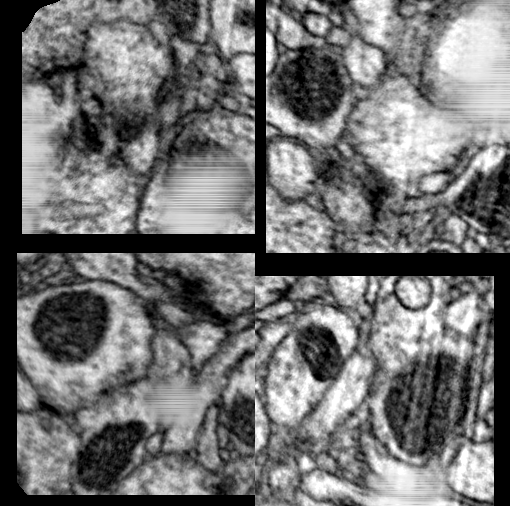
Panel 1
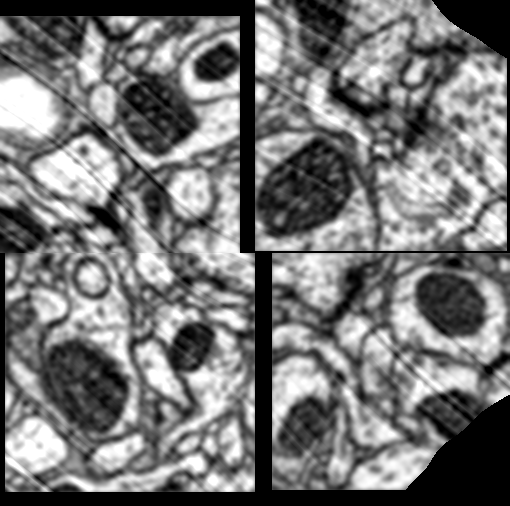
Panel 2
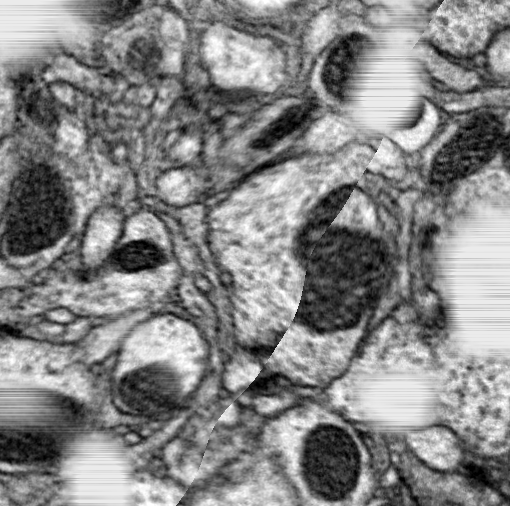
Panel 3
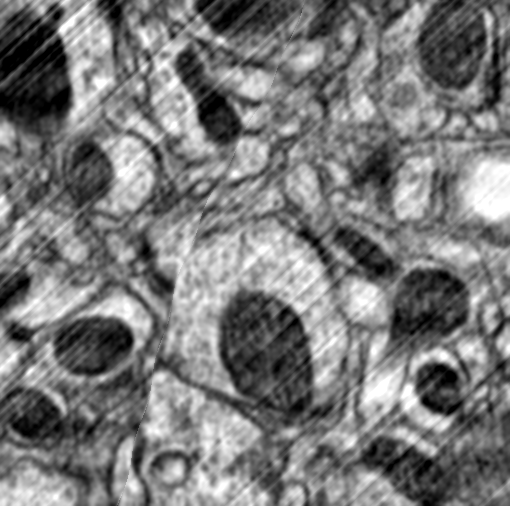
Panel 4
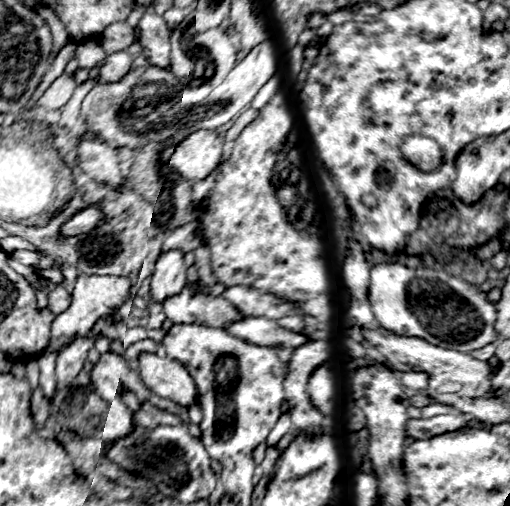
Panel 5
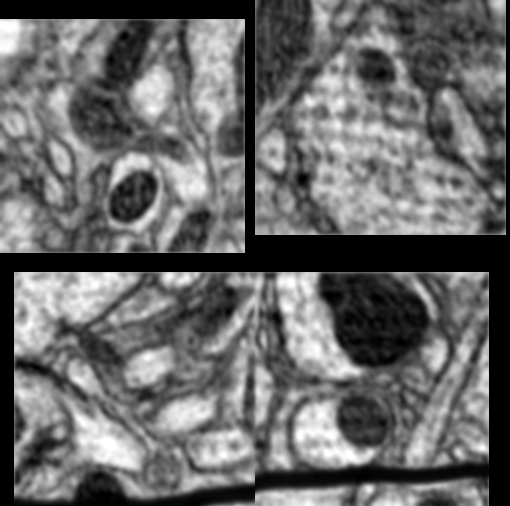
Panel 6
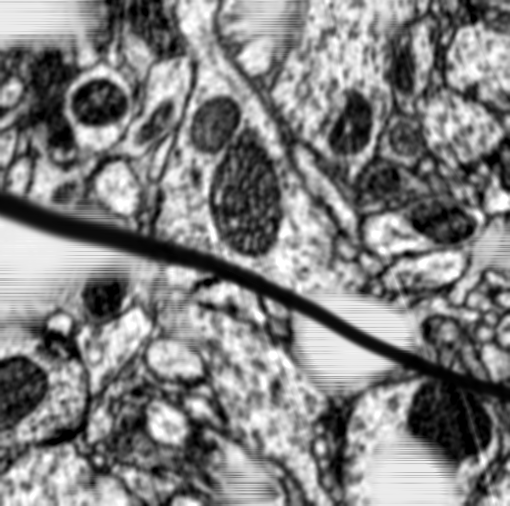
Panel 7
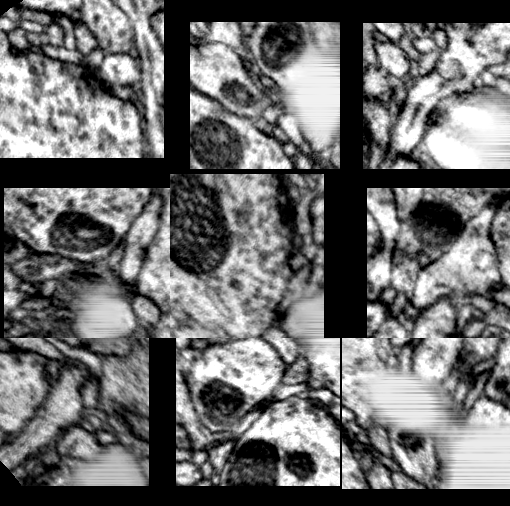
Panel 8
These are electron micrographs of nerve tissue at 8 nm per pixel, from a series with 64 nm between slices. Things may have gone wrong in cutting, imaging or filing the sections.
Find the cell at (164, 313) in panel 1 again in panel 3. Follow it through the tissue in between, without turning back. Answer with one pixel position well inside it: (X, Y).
(266, 404)

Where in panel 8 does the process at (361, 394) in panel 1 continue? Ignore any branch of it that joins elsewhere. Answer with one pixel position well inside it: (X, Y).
(435, 327)

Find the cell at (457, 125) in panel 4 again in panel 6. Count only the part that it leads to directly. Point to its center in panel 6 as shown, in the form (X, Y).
(45, 475)

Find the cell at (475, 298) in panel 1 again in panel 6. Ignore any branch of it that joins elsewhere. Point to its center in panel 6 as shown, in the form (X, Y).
(148, 365)

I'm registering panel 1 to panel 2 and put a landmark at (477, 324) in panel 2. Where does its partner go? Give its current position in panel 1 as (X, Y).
(48, 355)

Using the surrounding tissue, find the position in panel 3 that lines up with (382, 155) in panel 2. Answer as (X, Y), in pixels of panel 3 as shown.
(397, 323)

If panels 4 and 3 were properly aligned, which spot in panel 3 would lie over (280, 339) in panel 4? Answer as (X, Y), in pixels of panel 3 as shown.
(319, 261)

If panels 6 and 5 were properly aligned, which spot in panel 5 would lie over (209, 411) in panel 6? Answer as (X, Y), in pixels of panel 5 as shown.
(179, 378)

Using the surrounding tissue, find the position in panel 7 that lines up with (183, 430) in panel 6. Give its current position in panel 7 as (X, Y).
(176, 343)

